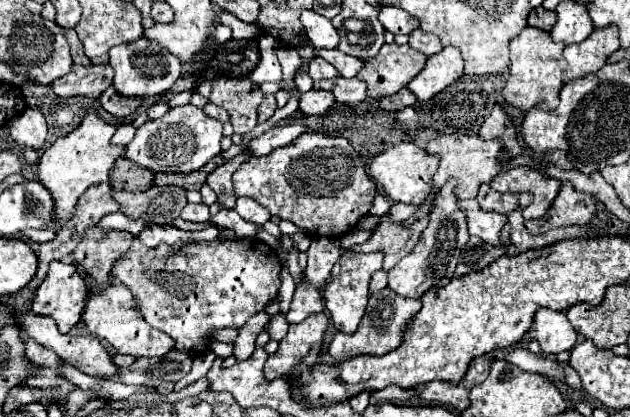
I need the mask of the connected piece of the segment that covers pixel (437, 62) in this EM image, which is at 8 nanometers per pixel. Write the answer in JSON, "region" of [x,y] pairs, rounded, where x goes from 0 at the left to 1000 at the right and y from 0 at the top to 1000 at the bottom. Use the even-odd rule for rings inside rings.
{"region":[[[706,113],[700,127],[684,132],[678,141],[678,156],[662,185],[652,189],[646,213],[662,233],[665,247],[675,247],[732,180],[735,180],[735,137],[722,113]]]}

